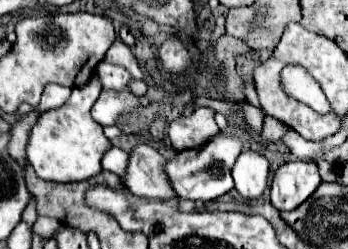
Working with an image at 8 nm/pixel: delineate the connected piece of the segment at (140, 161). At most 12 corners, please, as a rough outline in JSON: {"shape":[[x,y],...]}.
{"shape":[[149,144],[129,154],[123,186],[143,198],[171,198],[165,158]]}

